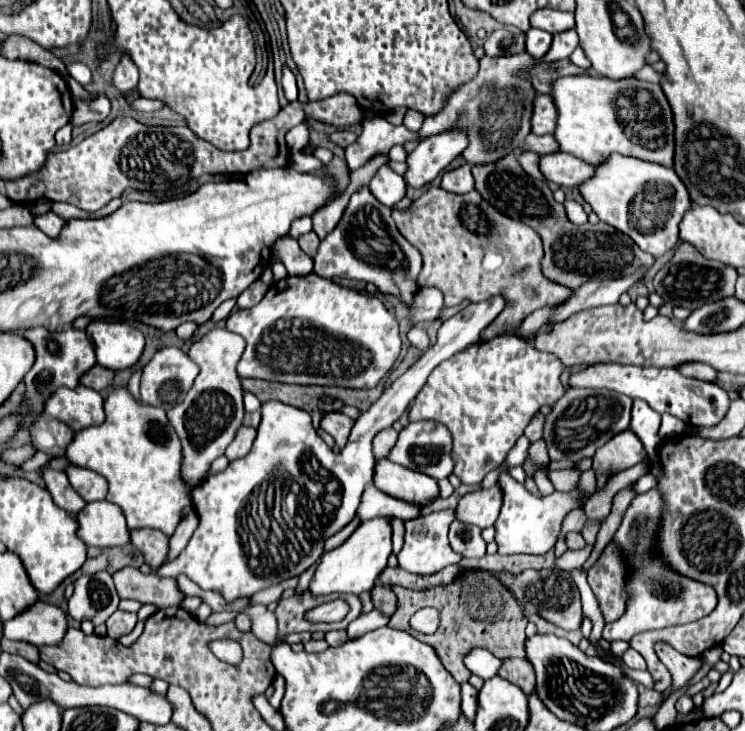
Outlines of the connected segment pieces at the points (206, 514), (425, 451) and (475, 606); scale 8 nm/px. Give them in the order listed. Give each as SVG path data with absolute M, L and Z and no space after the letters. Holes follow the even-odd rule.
M491 297L489 301L471 303L461 313L443 321L437 333L437 343L413 367L409 367L399 379L395 379L393 385L387 387L385 393L365 413L359 415L350 432L348 442L339 455L333 453L325 445L325 441L317 435L315 427L311 425L309 413L279 401L265 403L261 407L263 417L257 429L257 439L253 443L253 449L243 459L231 461L225 471L213 473L197 487L193 487L191 499L193 499L193 509L199 517L199 525L185 551L175 561L165 563L159 569L159 575L175 577L179 573L185 573L201 589L219 591L227 603L233 603L237 599L245 599L245 597L249 599L265 587L277 585L279 581L291 577L299 577L303 571L307 571L323 555L323 541L333 533L341 531L355 517L357 507L361 503L363 489L373 481L375 457L373 457L371 441L375 433L391 427L407 411L411 401L425 385L429 373L441 361L475 345L479 341L481 331L503 311L505 303L507 301L503 301L503 297ZM261 483L269 483L269 491L293 491L295 499L307 501L307 505L301 507L303 539L293 543L293 559L297 559L297 555L301 555L303 551L307 553L303 553L303 557L299 557L297 563L291 561L287 565L283 563L283 569L279 569L279 573L263 573L269 561L269 549L267 549L269 543L265 541L265 549L263 549L263 545L259 543L261 537L253 523L255 515L251 515L257 511L253 505L257 497L253 497L253 493L259 491Z
M417 421L409 423L397 439L397 445L389 453L389 459L405 465L407 469L417 469L433 479L447 479L453 473L453 457L451 457L451 433L443 429L443 425L435 425L435 421Z
M465 569L451 585L437 585L435 589L425 589L425 591L413 591L413 589L403 589L399 585L391 587L397 595L397 609L389 619L391 629L401 629L411 633L415 639L431 645L443 663L443 667L453 675L457 683L463 683L469 679L469 671L463 665L463 657L469 653L473 647L485 647L489 649L495 657L505 659L505 657L523 657L525 649L525 625L527 619L519 605L515 603L513 595L505 589L505 585L489 571L481 569ZM423 607L435 607L439 611L441 623L439 629L433 635L423 635L417 633L409 627L409 619L415 611Z

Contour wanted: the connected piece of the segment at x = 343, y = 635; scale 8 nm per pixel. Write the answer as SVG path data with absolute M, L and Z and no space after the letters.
M339 629L339 631L329 631L325 633L325 641L329 643L329 647L335 647L335 645L343 645L347 641L347 631L345 629Z

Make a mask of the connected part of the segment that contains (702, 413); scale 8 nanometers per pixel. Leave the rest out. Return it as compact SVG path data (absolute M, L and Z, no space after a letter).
M595 363L581 371L569 375L569 387L607 387L617 393L623 393L631 399L643 399L657 413L669 413L679 417L693 427L713 427L717 425L729 411L729 395L723 387L691 377L683 377L677 369L665 367L637 367L637 365L621 365L621 363Z

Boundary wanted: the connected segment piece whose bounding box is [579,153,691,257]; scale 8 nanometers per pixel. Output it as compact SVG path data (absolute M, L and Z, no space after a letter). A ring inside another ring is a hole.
M613 153L611 157L607 157L607 161L603 161L603 165L597 165L593 177L587 179L583 185L579 185L579 193L603 223L629 235L643 251L651 253L653 257L661 257L677 245L679 221L683 219L685 211L691 207L689 193L673 169L643 159L625 157L619 153ZM653 187L667 189L663 191L663 199L633 201L635 195L645 193Z

